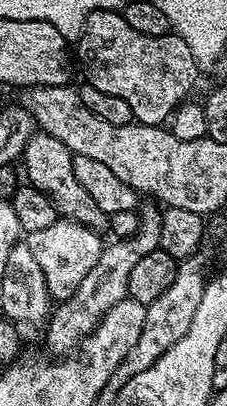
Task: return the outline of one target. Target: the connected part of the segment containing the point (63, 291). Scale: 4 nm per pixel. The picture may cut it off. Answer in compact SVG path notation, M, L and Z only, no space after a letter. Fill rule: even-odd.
M62 217L53 221L45 229L37 229L26 236L29 253L41 264L41 273L45 273L45 285L49 289L52 300L62 301L77 293L77 285L97 265L97 257L105 250L105 243L99 240L100 232L93 227L86 227L72 219Z

